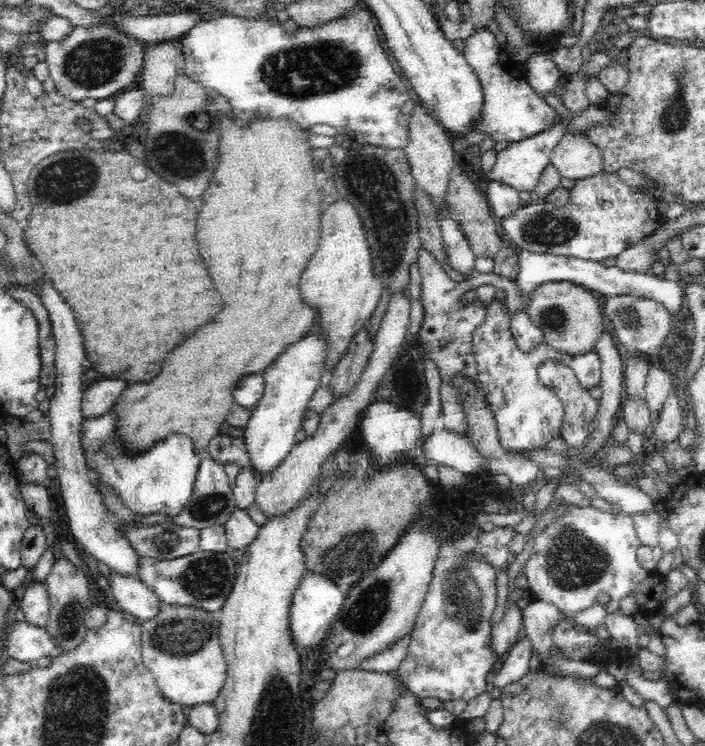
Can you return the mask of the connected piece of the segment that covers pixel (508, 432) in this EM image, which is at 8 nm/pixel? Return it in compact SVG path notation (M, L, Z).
M501 294L485 305L484 322L474 330L472 352L476 359L479 385L490 410L493 410L500 443L508 451L537 450L561 436L564 405L551 387L540 382L538 369L544 362L554 360L568 366L586 390L598 386L601 381L601 360L595 350L585 351L584 354L566 354L554 350L547 342L538 343L532 350L520 350L511 331L507 302Z

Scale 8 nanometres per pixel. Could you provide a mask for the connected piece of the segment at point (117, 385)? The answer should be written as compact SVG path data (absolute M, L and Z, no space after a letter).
M97 380L83 394L82 412L86 418L96 418L106 414L118 396L124 392L128 382L124 380Z

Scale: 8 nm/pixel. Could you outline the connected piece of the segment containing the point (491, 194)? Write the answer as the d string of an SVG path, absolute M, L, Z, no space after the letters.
M492 180L488 183L485 196L493 216L501 219L524 206L518 189L498 181Z

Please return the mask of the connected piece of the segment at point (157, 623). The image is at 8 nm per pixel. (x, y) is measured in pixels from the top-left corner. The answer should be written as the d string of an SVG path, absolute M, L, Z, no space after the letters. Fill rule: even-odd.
M162 603L162 608L156 617L147 621L140 621L139 625L141 626L141 655L143 656L144 666L147 666L148 670L150 670L154 675L156 684L160 689L160 693L169 702L176 705L182 705L185 709L188 709L192 708L194 705L200 705L204 702L213 702L218 698L218 696L220 696L219 690L223 687L227 675L227 662L221 649L221 642L219 641L220 619L214 619L214 615L204 609L198 609L193 606L166 605Z

